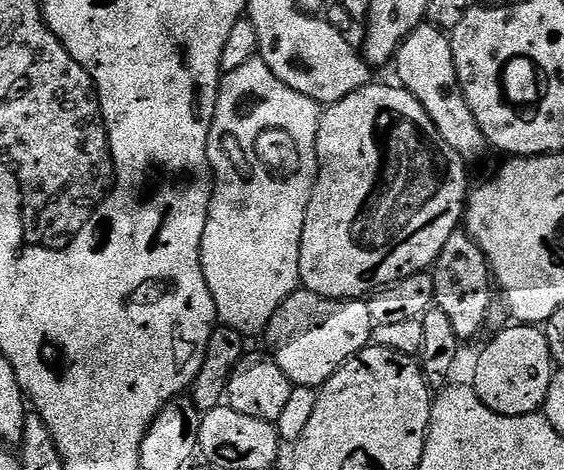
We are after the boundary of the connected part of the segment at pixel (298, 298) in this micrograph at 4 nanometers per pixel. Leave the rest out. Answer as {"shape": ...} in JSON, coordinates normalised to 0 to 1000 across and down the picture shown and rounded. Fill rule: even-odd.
{"shape":[[[543,615],[525,617],[484,666],[470,706],[472,745],[525,823],[567,826],[661,721],[661,689],[644,636],[580,636]]]}

